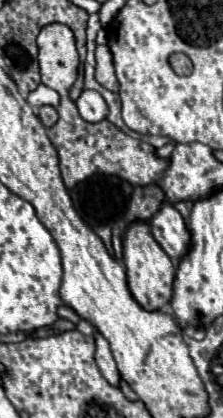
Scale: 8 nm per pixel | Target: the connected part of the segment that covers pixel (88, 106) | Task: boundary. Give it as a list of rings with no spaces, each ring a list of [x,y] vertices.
[[[82,91],[76,105],[78,105],[80,115],[90,123],[102,121],[108,115],[108,107],[106,107],[104,99],[100,97],[100,93],[96,93],[96,91]]]

